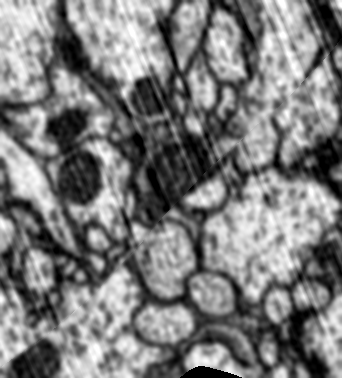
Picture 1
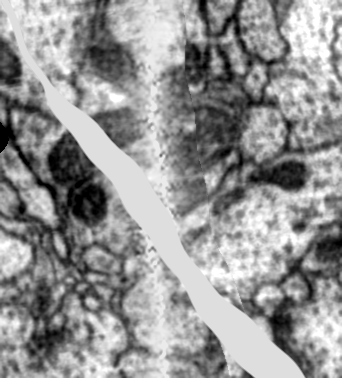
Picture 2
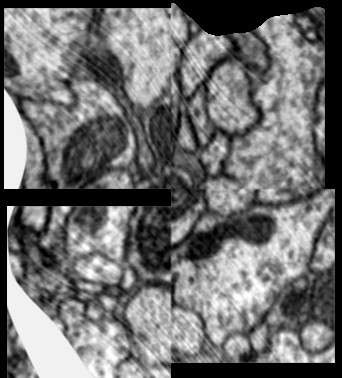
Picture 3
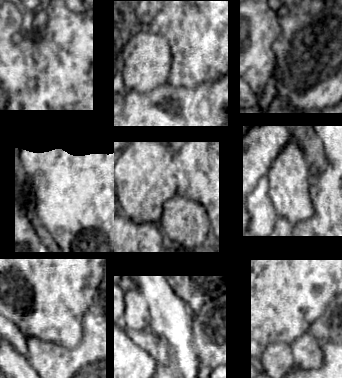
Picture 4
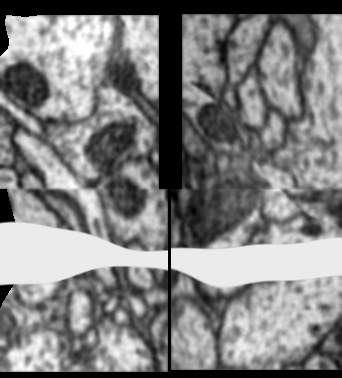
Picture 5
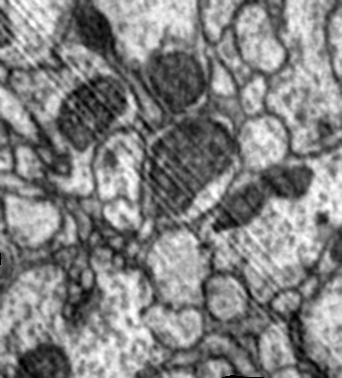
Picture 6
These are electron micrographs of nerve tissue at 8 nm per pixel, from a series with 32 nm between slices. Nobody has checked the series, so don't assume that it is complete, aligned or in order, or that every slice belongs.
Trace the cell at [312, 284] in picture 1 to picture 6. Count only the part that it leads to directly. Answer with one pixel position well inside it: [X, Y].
[308, 290]

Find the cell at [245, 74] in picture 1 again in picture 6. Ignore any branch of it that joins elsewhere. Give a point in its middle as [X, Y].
[259, 45]

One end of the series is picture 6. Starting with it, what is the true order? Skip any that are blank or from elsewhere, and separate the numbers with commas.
6, 3, 2, 4, 5, 1

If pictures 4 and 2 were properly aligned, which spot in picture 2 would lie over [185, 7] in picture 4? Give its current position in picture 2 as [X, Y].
[291, 76]

